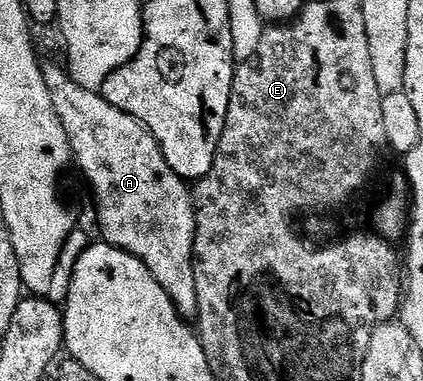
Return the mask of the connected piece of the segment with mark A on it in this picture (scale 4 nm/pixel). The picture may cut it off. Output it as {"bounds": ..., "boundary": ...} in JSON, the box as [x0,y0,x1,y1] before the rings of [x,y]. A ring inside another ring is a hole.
{"bounds":[42,63,198,318],"boundary":[[[43,63],[42,77],[44,78],[44,84],[48,86],[48,94],[52,94],[52,106],[56,106],[56,114],[64,126],[64,134],[68,134],[73,163],[76,168],[78,164],[79,170],[86,175],[86,180],[90,183],[91,190],[94,191],[94,204],[98,207],[98,224],[102,227],[101,239],[107,244],[116,246],[120,250],[140,258],[140,262],[144,262],[144,266],[148,266],[152,278],[156,278],[156,282],[160,282],[160,286],[164,286],[164,290],[172,298],[178,313],[183,318],[197,317],[198,303],[196,302],[196,274],[194,273],[194,197],[187,181],[178,176],[176,170],[172,170],[172,166],[168,166],[156,138],[142,125],[142,121],[132,118],[128,114],[124,114],[124,110],[112,106],[112,102],[108,102],[102,97],[101,91],[84,90],[84,86],[80,86],[63,65],[61,68],[58,64]]]}

